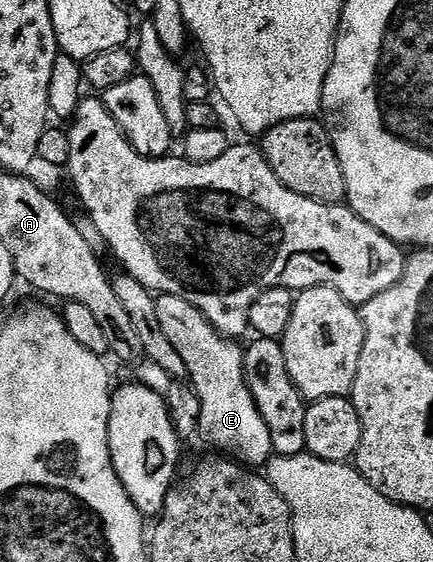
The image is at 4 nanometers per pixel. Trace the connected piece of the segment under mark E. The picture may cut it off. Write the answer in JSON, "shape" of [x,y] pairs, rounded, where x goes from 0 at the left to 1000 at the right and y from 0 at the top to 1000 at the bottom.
{"shape":[[[365,523],[356,532],[360,544],[360,564],[370,569],[370,584],[379,584],[379,598],[388,598],[388,607],[397,610],[397,619],[406,619],[406,628],[416,632],[416,641],[425,641],[425,655],[430,657],[430,673],[448,690],[453,705],[462,715],[462,740],[455,770],[467,776],[469,783],[485,794],[497,794],[497,802],[510,804],[520,813],[570,831],[605,833],[624,820],[633,808],[628,797],[628,776],[619,776],[619,758],[610,754],[610,747],[600,740],[600,733],[591,726],[591,712],[582,712],[582,698],[573,698],[573,690],[564,683],[564,655],[559,653],[559,625],[561,617],[547,607],[533,605],[515,598],[508,589],[483,573],[471,560],[460,555],[443,541],[434,541],[434,534],[425,534],[416,527],[397,527],[395,523]]]}

